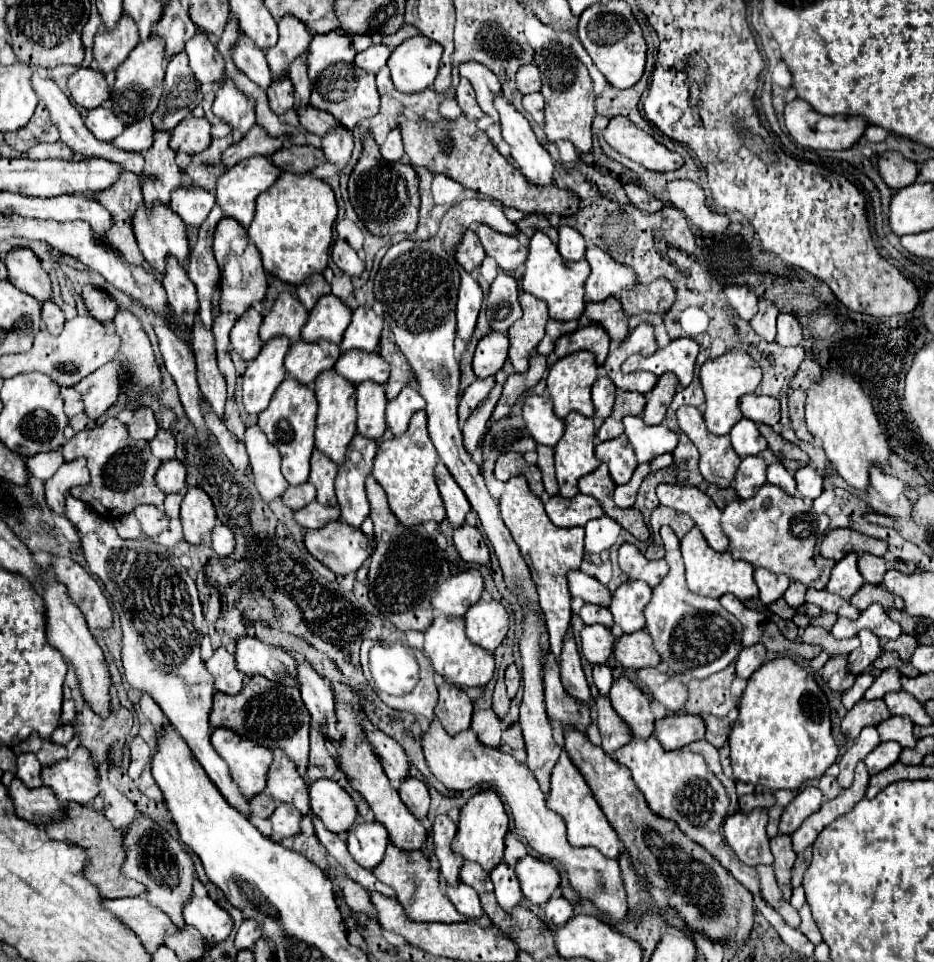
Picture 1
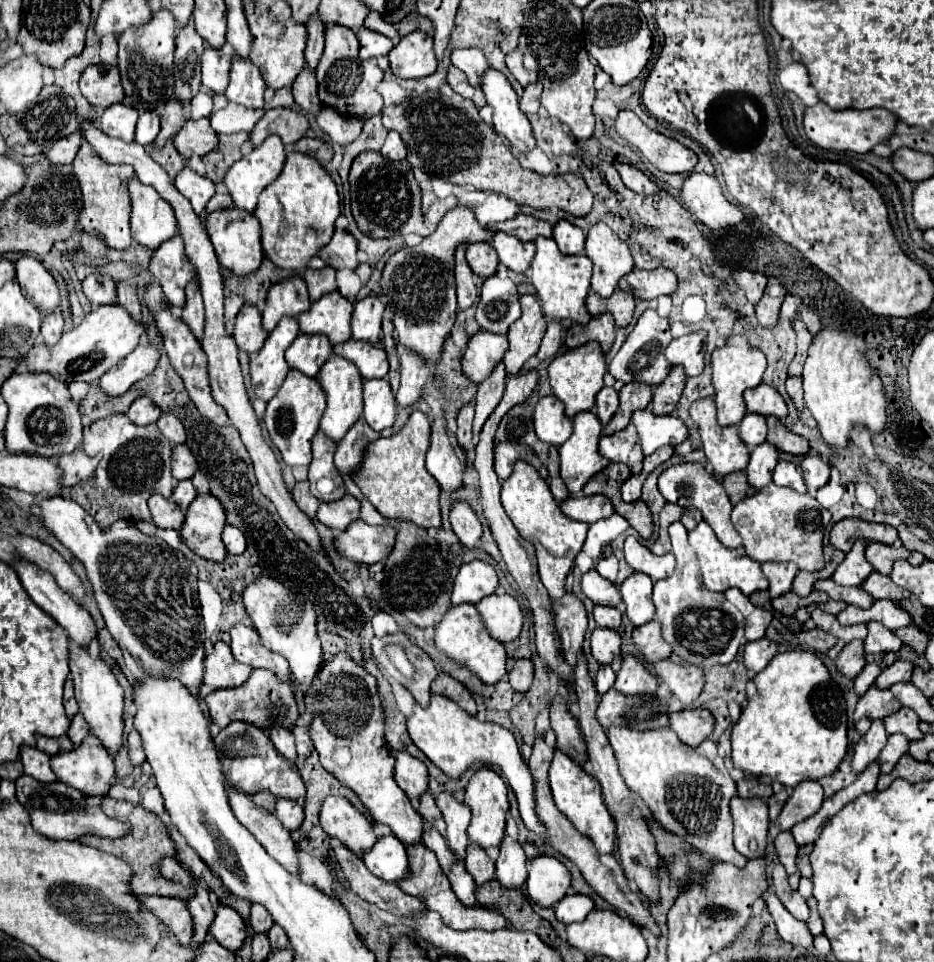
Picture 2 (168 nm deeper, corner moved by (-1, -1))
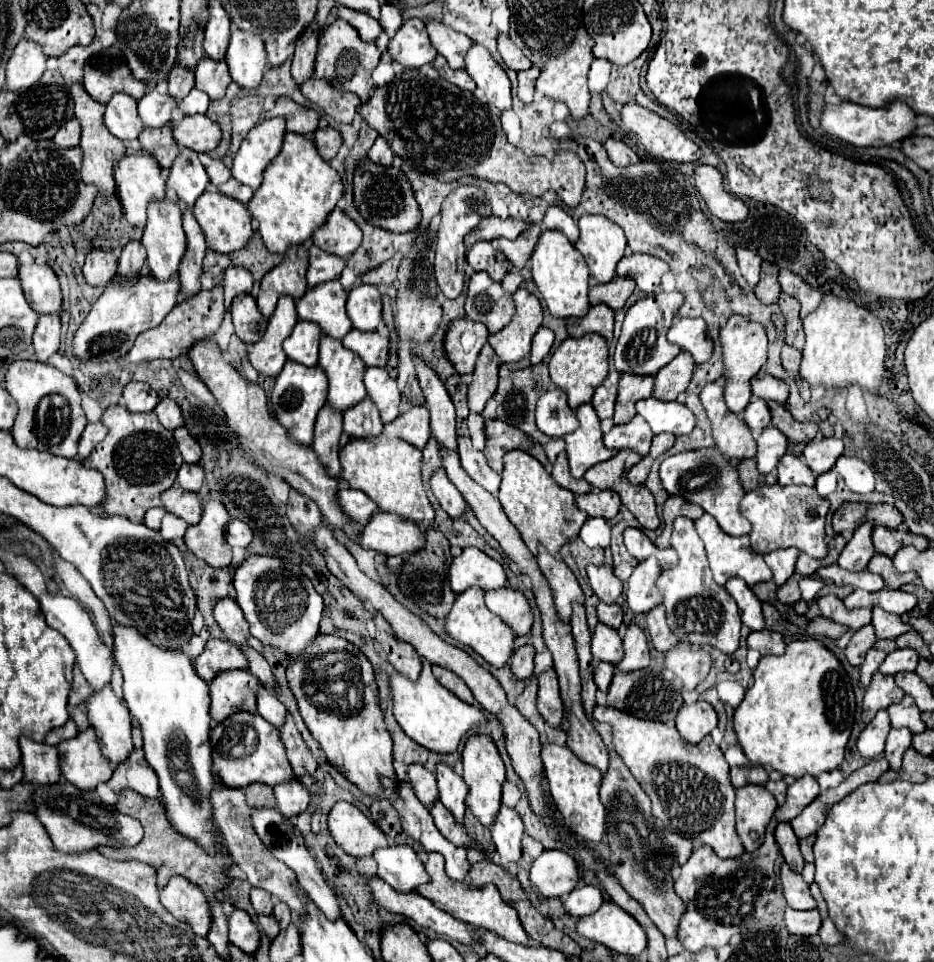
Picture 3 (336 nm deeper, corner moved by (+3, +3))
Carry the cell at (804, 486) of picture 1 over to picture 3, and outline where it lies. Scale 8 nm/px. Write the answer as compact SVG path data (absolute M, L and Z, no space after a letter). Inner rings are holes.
M818 436L818 440L812 440L812 442L806 444L806 448L802 452L802 458L810 466L814 476L820 476L834 466L834 462L842 454L842 450L844 450L842 440Z

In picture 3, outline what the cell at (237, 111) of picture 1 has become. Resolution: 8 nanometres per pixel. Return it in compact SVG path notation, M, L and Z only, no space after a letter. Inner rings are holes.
M234 28L224 60L232 80L240 88L258 88L266 70L266 52L262 50L262 42L258 42L258 34L242 34L242 30Z

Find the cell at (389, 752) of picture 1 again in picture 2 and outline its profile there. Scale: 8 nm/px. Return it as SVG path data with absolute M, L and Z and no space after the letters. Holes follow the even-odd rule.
M392 752L396 758L396 784L406 792L406 796L418 804L418 798L428 790L428 770L426 766L406 754L406 752Z

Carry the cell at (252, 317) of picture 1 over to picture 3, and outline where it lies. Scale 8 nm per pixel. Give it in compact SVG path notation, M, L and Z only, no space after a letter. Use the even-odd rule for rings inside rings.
M240 294L232 300L230 312L236 336L246 344L256 344L262 338L268 324L268 320L262 318L260 310L256 308L256 300L250 294Z

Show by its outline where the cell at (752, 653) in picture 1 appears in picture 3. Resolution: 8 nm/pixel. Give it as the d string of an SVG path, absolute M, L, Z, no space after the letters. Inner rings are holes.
M760 630L760 632L750 632L748 636L748 648L758 650L762 656L780 656L784 652L784 640L780 634L770 632L770 630Z

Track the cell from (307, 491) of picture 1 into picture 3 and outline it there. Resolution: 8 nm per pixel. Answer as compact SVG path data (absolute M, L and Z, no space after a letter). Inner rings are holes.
M290 488L288 518L290 518L292 526L298 530L300 538L306 538L306 534L312 532L316 526L320 526L320 522L322 522L318 504L294 488Z

